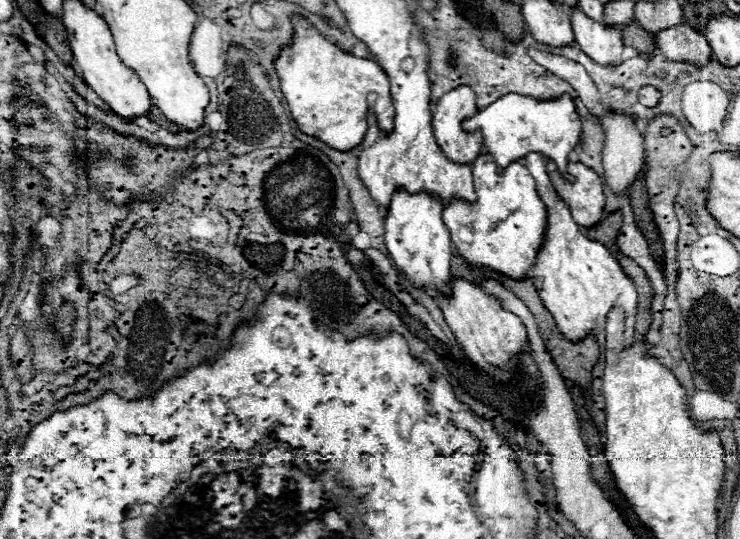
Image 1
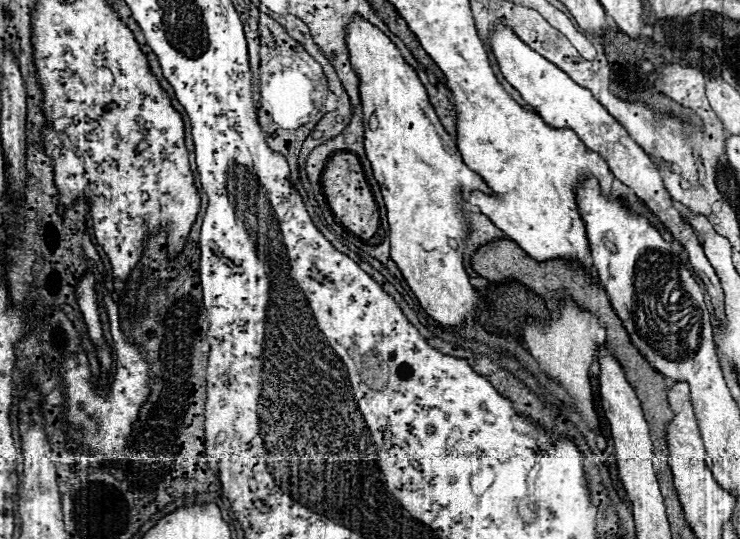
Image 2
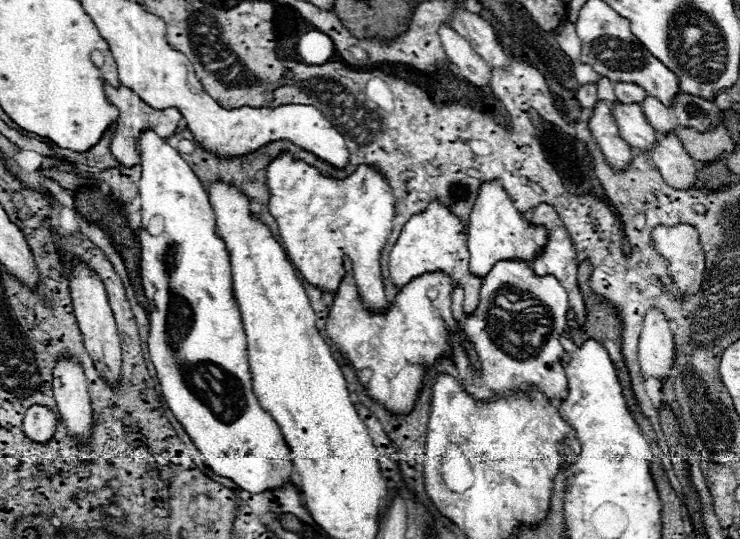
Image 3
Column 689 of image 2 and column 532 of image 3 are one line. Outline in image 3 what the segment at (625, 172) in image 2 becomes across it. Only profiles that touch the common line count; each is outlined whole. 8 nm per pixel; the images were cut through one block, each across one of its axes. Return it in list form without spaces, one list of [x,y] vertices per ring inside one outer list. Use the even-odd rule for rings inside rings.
[[[500,180],[482,182],[478,190],[478,198],[472,206],[468,218],[468,250],[470,250],[470,268],[476,276],[486,276],[492,266],[500,260],[522,258],[524,262],[532,262],[538,252],[542,252],[548,242],[548,230],[544,226],[530,224],[524,216],[514,208],[512,198],[504,190]]]

